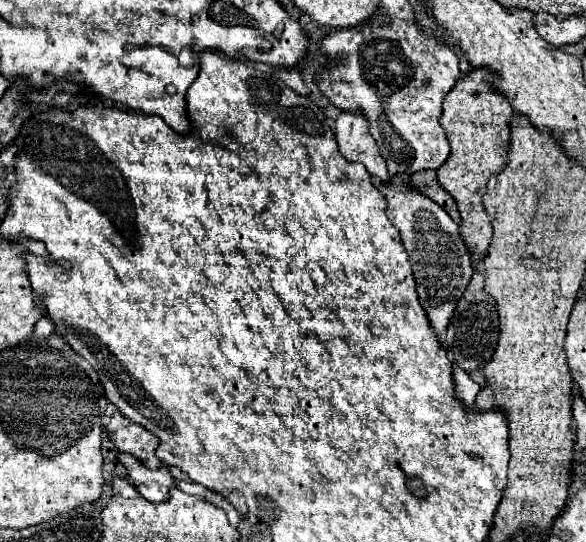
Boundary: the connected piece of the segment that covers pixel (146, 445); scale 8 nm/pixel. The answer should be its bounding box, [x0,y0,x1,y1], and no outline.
[106,412,162,469]

